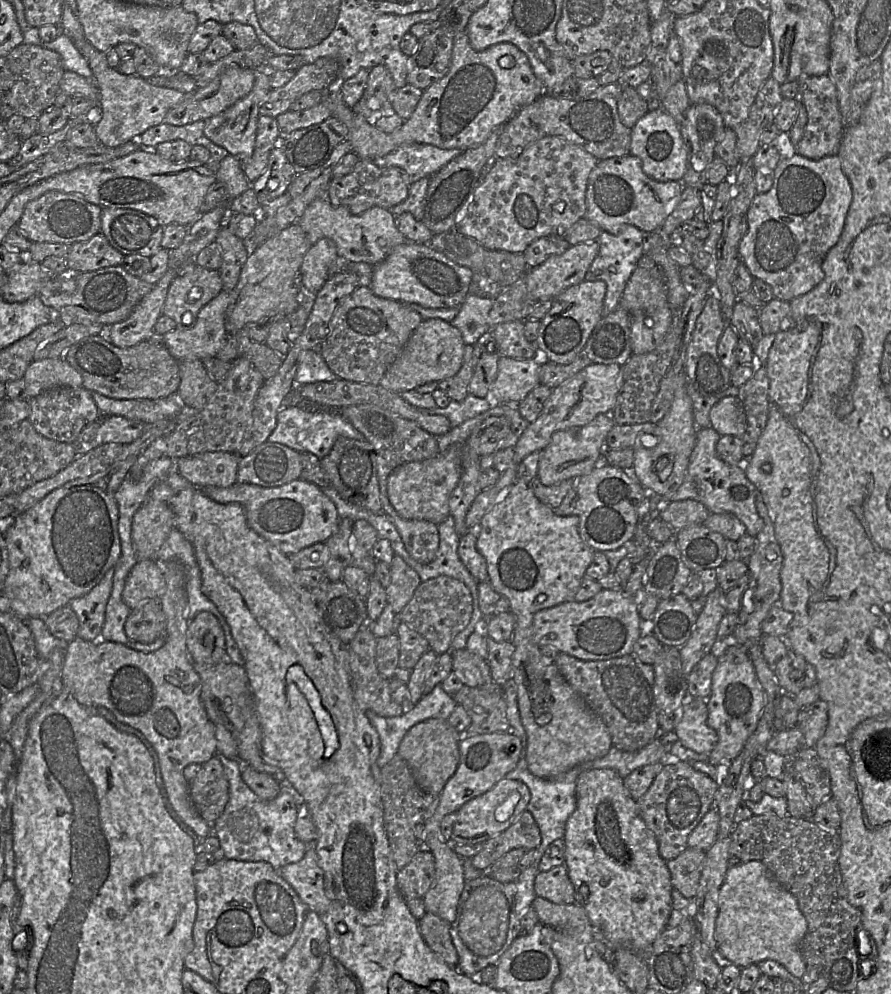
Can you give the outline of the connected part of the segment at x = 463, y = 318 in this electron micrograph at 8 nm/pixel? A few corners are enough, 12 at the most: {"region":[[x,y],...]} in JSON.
{"region":[[467,295],[449,322],[465,345],[491,331],[490,298]]}

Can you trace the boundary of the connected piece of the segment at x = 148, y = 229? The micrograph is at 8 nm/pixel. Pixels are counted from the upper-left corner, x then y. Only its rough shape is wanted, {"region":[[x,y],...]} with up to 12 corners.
{"region":[[102,208],[101,233],[125,256],[156,254],[163,228],[138,210]]}

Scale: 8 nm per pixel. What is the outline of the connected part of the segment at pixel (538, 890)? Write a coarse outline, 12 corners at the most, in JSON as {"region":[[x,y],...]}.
{"region":[[565,865],[539,871],[536,896],[554,904],[575,903]]}

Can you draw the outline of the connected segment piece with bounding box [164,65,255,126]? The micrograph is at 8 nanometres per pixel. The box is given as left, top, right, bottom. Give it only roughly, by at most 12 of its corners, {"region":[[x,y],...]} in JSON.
{"region":[[229,66],[186,94],[164,122],[218,115],[250,93],[254,69]]}

